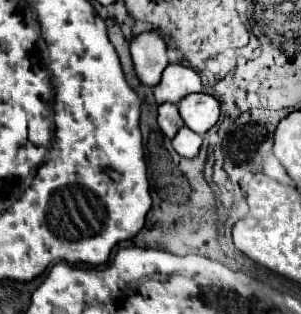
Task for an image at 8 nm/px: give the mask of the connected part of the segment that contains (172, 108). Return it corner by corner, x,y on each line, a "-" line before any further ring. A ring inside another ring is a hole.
160,104
158,106
158,124
160,124
160,130
168,136
168,138
174,138
176,132
182,128
182,120
180,120
180,114
178,114
178,106
176,104

